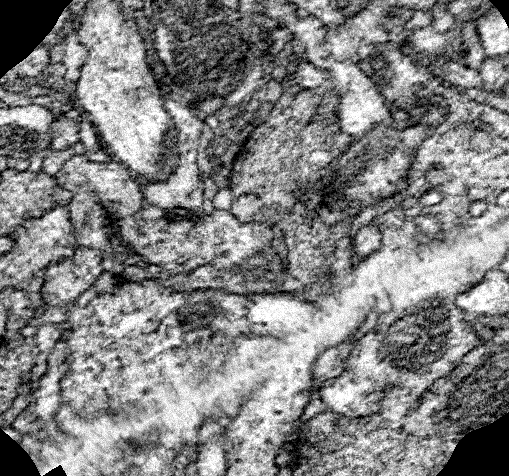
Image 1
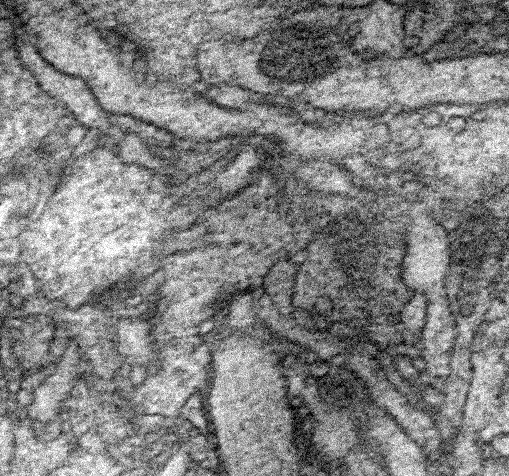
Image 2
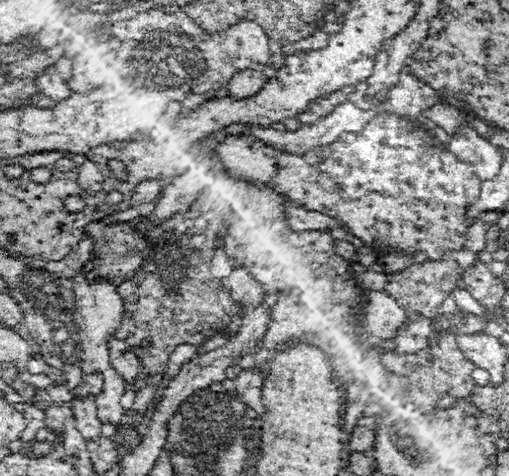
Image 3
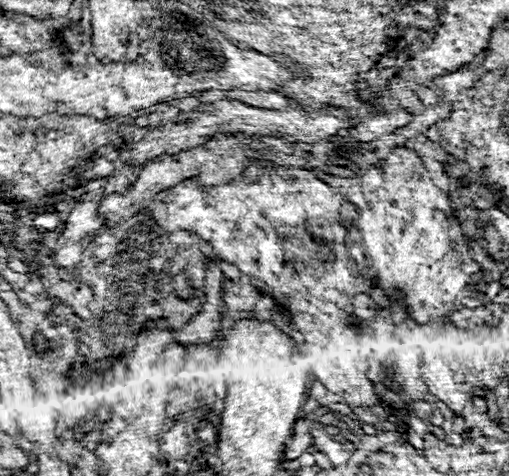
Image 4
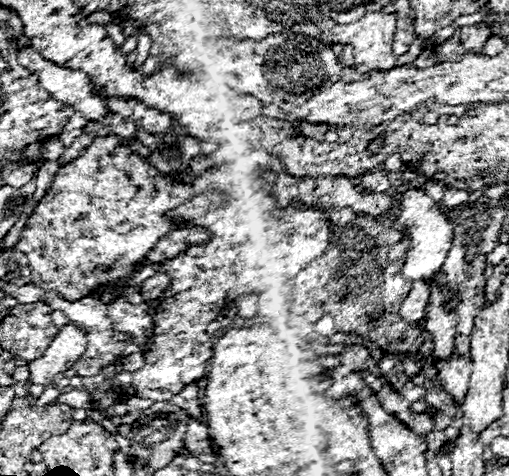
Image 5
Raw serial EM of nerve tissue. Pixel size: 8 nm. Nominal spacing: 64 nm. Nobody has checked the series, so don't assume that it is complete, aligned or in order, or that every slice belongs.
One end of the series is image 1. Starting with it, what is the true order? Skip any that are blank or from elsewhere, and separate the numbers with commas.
1, 3, 2, 5, 4

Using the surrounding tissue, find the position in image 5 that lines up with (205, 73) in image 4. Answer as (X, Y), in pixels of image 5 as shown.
(281, 92)

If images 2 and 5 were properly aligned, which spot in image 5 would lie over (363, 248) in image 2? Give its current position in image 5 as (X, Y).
(361, 254)

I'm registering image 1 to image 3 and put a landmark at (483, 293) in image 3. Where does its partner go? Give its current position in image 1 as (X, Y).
(14, 298)

